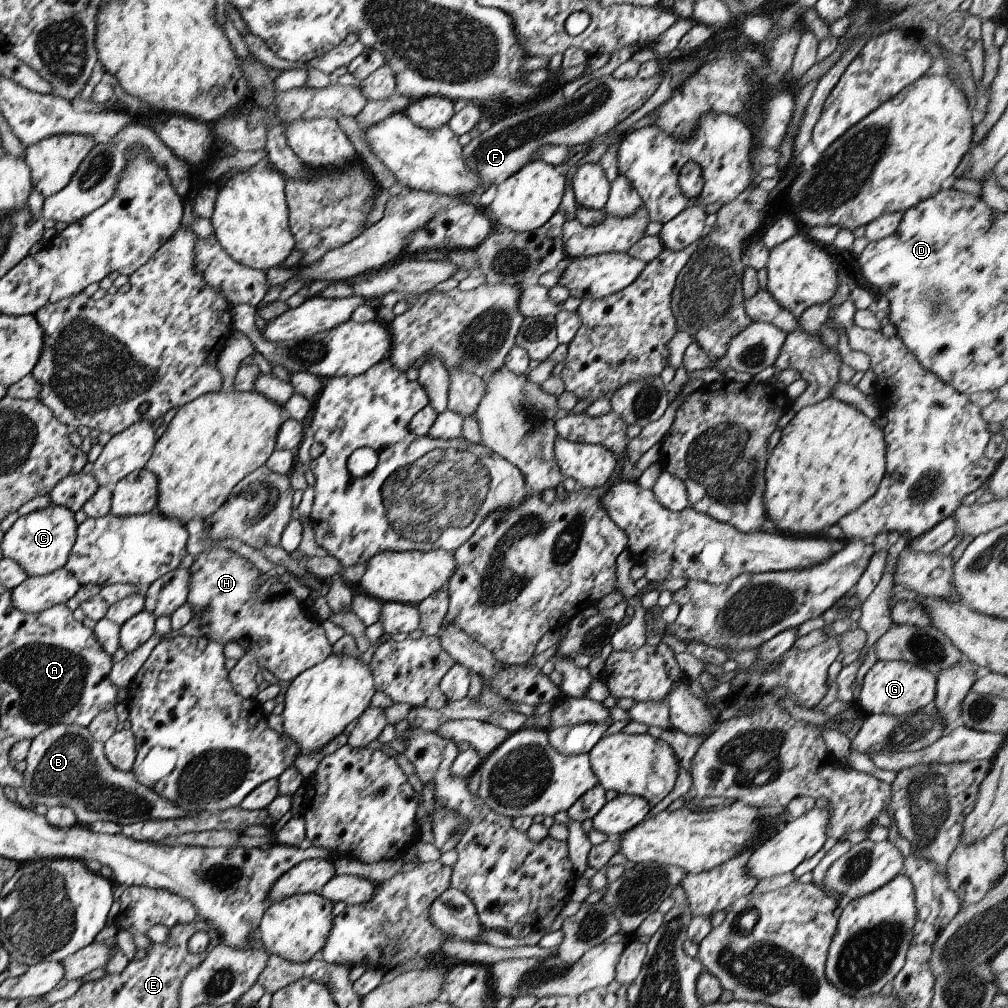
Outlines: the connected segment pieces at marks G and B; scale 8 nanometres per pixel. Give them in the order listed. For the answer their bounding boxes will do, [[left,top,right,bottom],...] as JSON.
[[855,661,937,716],[22,724,194,826]]

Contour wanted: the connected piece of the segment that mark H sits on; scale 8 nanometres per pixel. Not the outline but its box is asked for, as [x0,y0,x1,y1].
[186,545,332,684]

